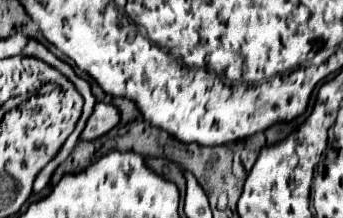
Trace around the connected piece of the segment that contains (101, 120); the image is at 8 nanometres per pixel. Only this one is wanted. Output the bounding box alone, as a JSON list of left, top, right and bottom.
[81,103,121,141]

